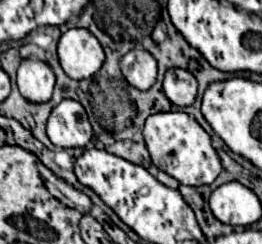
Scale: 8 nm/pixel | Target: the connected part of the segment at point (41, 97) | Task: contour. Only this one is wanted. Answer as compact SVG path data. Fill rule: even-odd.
M34 56L22 58L20 66L18 66L16 84L18 84L18 88L26 100L46 102L52 96L54 72L46 62L42 62Z

